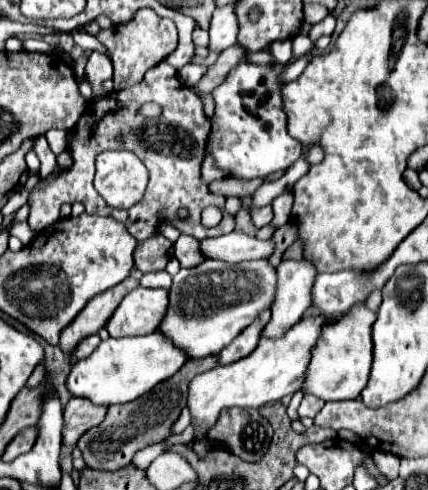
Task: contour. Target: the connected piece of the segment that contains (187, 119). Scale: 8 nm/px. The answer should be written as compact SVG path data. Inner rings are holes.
M160 63L156 67L152 67L144 79L136 85L132 85L130 89L122 89L122 91L116 91L116 93L110 93L108 97L104 97L102 101L96 101L96 103L90 103L88 109L84 111L84 115L80 117L80 121L76 123L76 127L68 133L68 151L70 151L70 157L72 157L72 165L68 169L56 169L54 173L50 173L48 177L40 179L38 185L30 191L28 195L28 205L30 205L30 217L28 217L28 223L32 229L40 231L40 229L46 229L48 225L54 225L58 219L60 219L60 207L64 203L82 203L86 207L88 213L94 213L94 215L110 215L114 217L116 221L124 223L128 233L132 237L136 237L138 241L144 241L146 237L150 235L156 235L160 231L160 226L163 223L173 223L182 234L188 234L196 237L196 239L204 239L204 237L216 237L216 235L224 235L224 233L230 233L234 229L234 217L230 217L228 213L222 215L222 221L216 225L216 227L204 227L202 225L202 209L204 207L218 207L218 209L224 209L224 197L222 195L214 195L208 191L208 185L200 181L200 165L204 161L204 145L206 145L206 133L208 133L208 119L204 117L204 109L202 109L202 101L200 97L196 97L192 91L188 91L186 87L180 89L178 93L178 99L170 99L172 103L168 103L168 99L160 99L160 75L170 75L166 73L170 69L168 63ZM148 101L154 101L162 107L162 113L158 117L144 117L138 113L138 107L142 107L144 103ZM108 149L128 149L132 153L136 153L136 157L140 157L140 161L144 161L148 173L150 173L150 185L148 185L148 195L144 195L144 199L136 205L132 205L130 209L112 209L110 205L104 205L104 199L96 193L92 181L94 181L94 159L96 159L96 153L102 153L102 151L108 151ZM180 209L186 209L188 211L188 217L181 222L177 218L177 211Z

